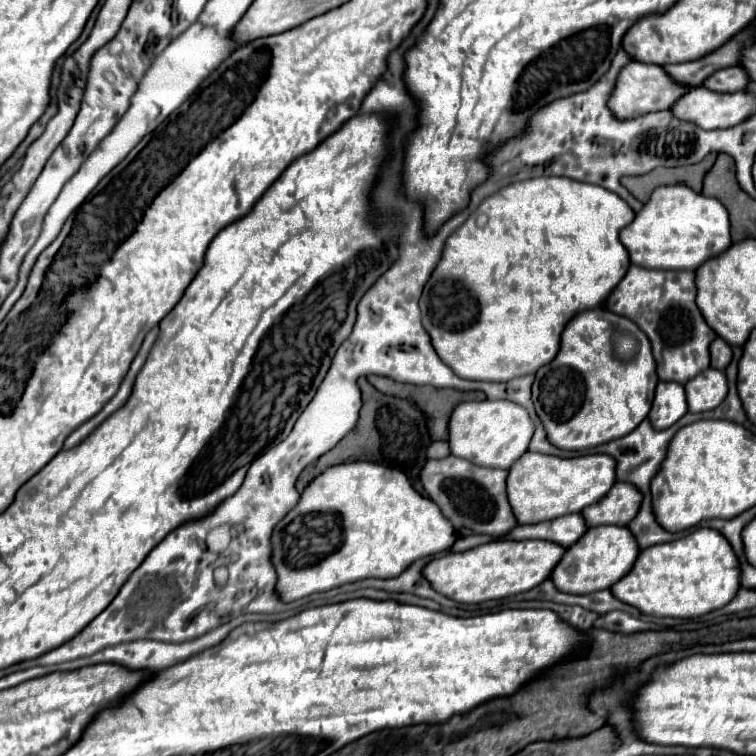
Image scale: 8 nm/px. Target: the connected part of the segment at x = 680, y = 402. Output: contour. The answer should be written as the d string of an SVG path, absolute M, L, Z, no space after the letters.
M660 381L654 391L652 409L648 413L648 419L654 429L666 429L674 425L684 413L688 411L684 387L678 383L664 383Z

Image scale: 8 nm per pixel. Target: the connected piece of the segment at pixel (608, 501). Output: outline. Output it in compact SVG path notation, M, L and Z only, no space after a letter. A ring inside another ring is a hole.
M614 483L610 493L606 493L594 507L586 507L586 511L580 511L584 517L584 523L588 527L598 527L602 523L614 523L614 525L628 525L630 519L638 513L642 495L636 487L630 487L630 483Z

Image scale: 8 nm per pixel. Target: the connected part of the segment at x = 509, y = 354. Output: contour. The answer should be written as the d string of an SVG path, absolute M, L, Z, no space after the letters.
M534 177L486 197L446 239L442 259L420 297L422 325L438 357L458 377L472 381L508 381L536 373L556 357L564 325L578 311L600 305L626 275L630 259L618 233L632 219L634 211L612 191L568 177Z

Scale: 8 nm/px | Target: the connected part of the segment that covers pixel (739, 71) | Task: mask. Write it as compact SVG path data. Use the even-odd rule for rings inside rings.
M740 65L726 67L716 71L704 81L704 87L718 91L718 93L732 93L732 91L744 91L750 83L750 75Z

